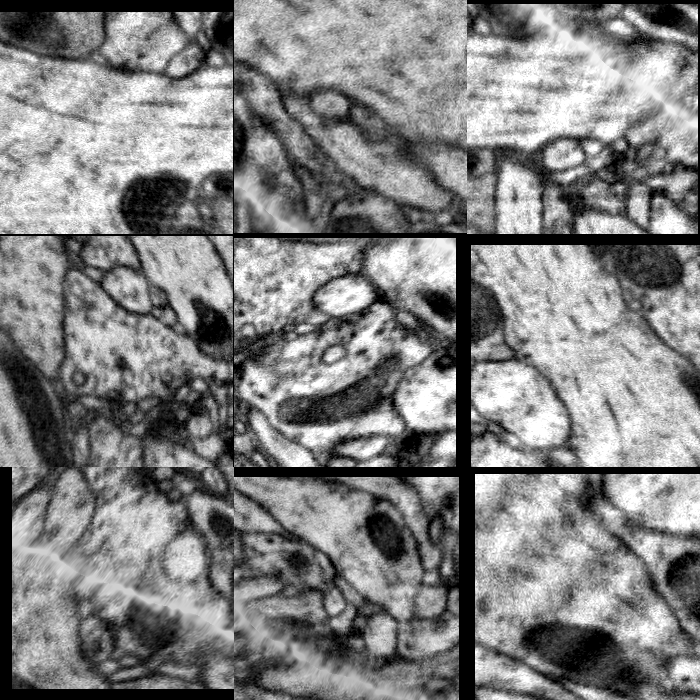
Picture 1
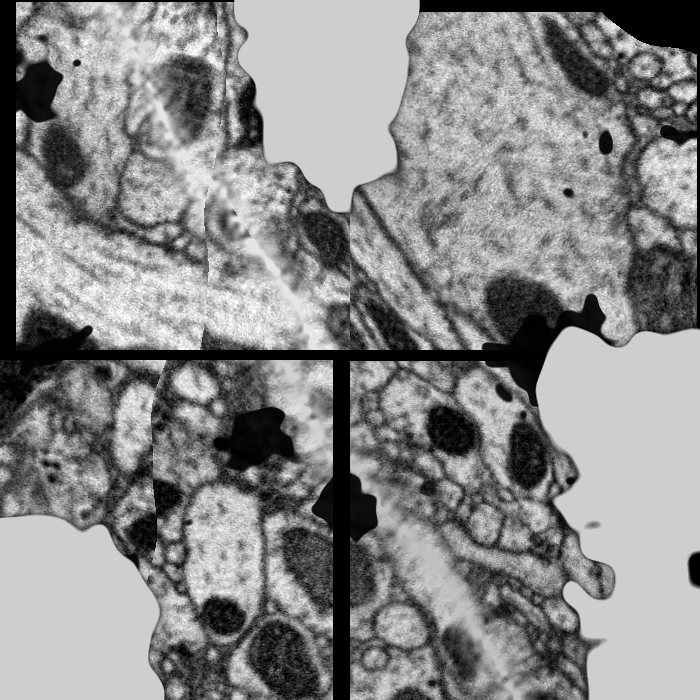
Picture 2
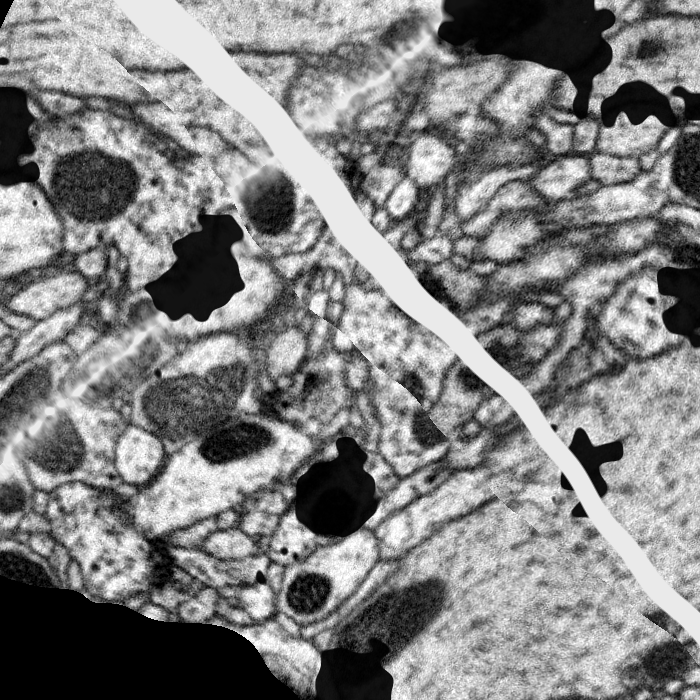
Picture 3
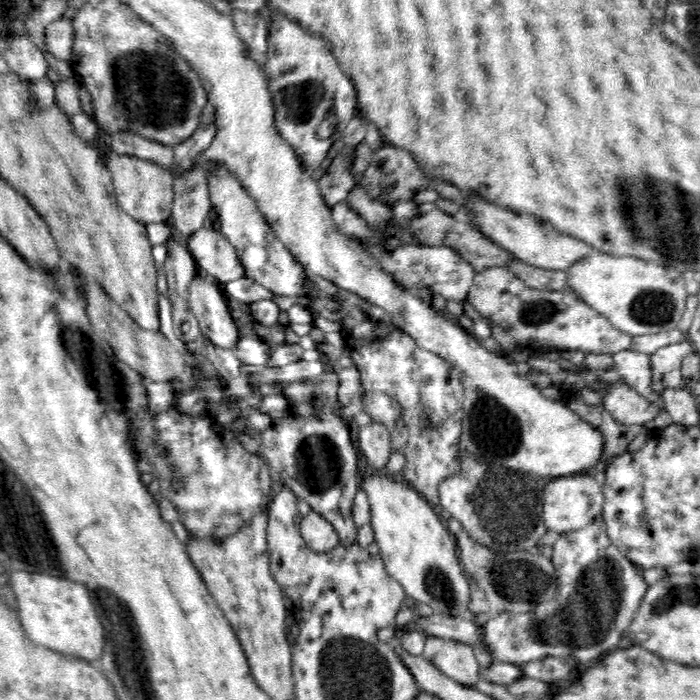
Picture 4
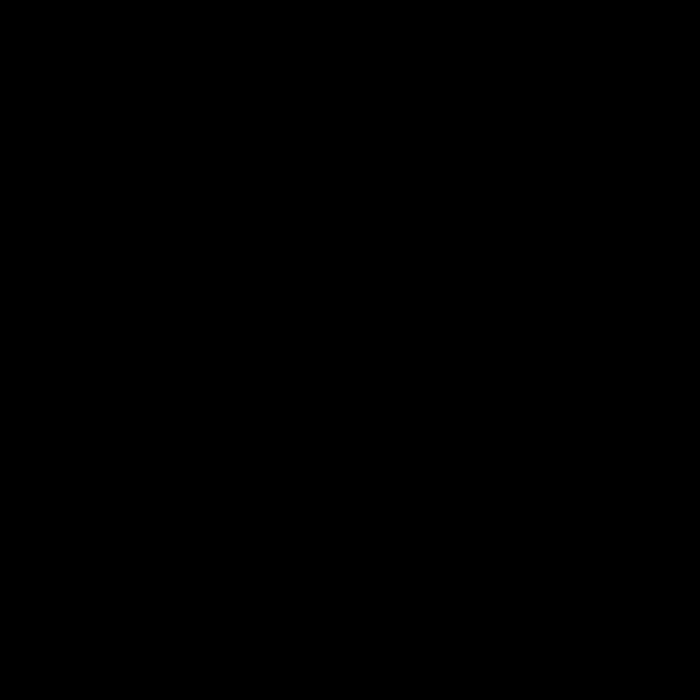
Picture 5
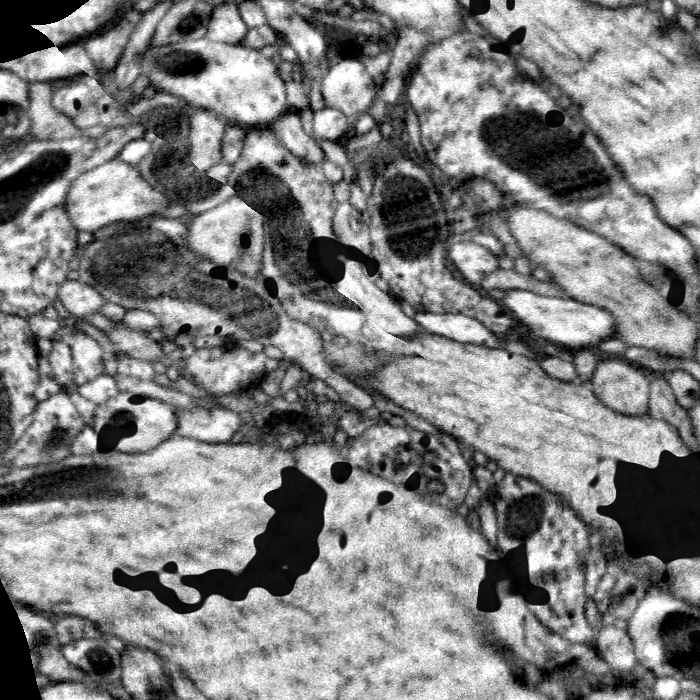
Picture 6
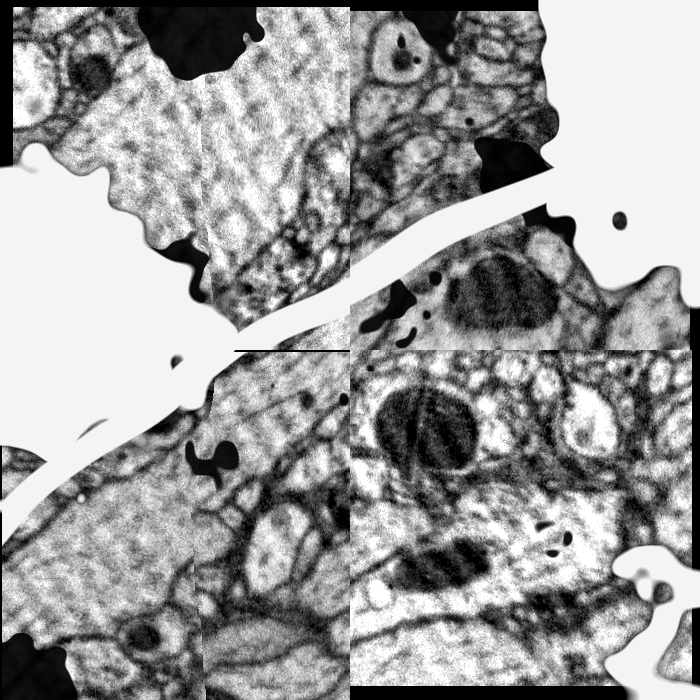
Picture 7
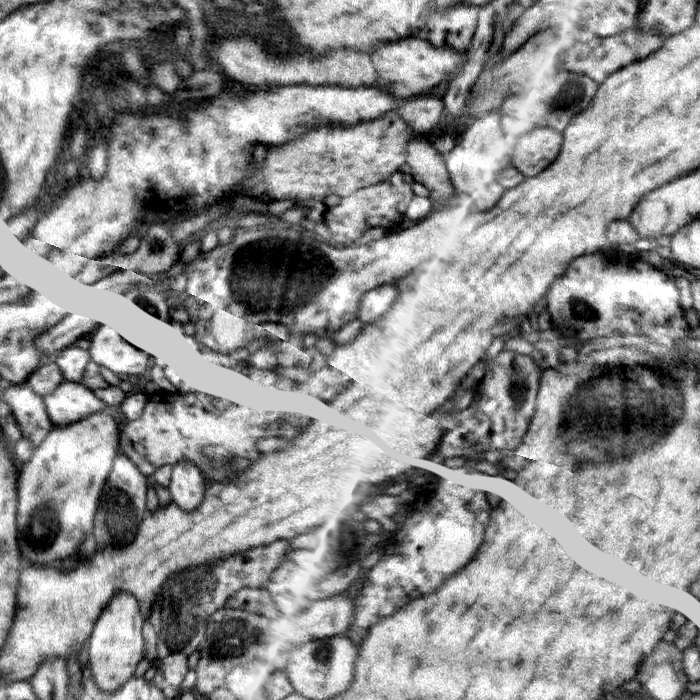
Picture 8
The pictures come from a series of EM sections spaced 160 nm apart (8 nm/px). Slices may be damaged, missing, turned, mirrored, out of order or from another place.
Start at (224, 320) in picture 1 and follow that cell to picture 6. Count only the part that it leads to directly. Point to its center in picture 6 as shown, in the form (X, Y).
(232, 82)

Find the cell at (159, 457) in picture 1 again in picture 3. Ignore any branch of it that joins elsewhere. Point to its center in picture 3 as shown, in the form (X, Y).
(1, 228)

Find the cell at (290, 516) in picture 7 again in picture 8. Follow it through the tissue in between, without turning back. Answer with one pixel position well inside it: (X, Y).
(467, 165)

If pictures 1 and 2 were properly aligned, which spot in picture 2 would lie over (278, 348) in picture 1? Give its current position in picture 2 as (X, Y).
(297, 643)

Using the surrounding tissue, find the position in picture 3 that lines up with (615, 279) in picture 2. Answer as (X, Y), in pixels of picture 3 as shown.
(439, 682)

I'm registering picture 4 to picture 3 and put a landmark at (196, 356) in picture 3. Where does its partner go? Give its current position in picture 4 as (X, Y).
(450, 496)

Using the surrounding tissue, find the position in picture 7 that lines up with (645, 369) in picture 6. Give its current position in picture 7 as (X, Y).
(216, 571)

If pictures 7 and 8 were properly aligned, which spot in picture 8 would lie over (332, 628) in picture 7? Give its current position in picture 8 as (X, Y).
(417, 107)

